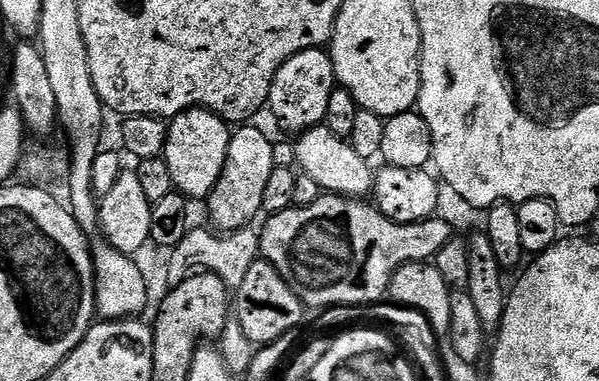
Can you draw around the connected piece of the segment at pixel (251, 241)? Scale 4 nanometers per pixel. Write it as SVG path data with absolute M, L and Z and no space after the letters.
M198 226L193 227L188 235L175 248L171 249L170 269L168 271L171 287L180 285L182 281L186 281L187 278L200 271L213 273L232 290L237 290L240 283L244 282L249 267L255 263L260 254L259 235L250 228L225 234L217 234L211 229L208 230L198 228Z

